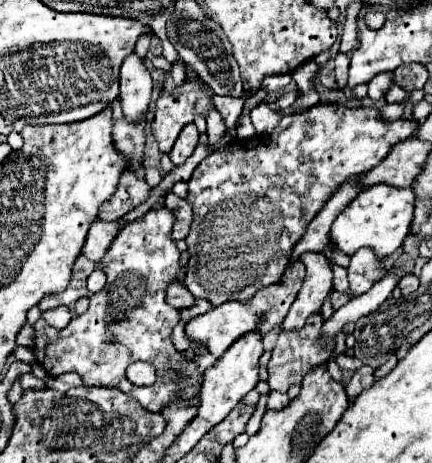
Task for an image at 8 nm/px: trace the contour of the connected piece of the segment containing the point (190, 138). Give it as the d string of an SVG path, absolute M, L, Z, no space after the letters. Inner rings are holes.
M194 123L186 125L186 129L182 129L182 133L178 135L172 151L170 151L170 159L174 165L182 165L196 149L198 145L198 129Z

